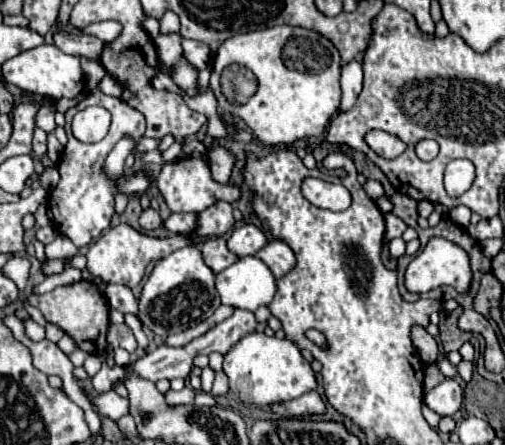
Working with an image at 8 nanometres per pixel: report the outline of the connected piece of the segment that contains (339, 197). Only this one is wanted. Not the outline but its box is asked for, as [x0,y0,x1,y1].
[301,178,351,210]

